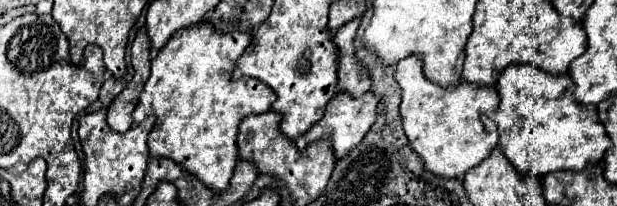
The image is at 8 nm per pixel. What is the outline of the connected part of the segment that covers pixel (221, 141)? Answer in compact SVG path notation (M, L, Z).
M198 22L172 34L152 60L152 74L134 110L134 124L144 116L158 116L148 134L150 156L172 158L212 190L226 190L238 162L238 124L248 114L268 112L276 100L274 90L256 78L232 80L238 56L252 42L252 32L222 30L212 22Z

